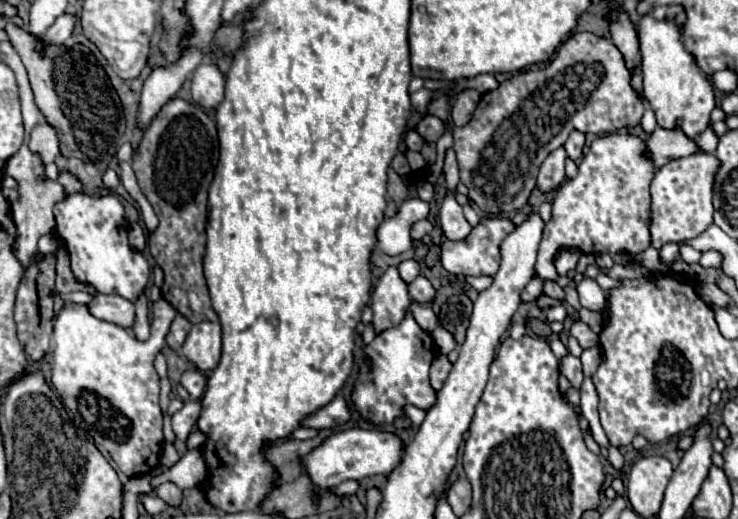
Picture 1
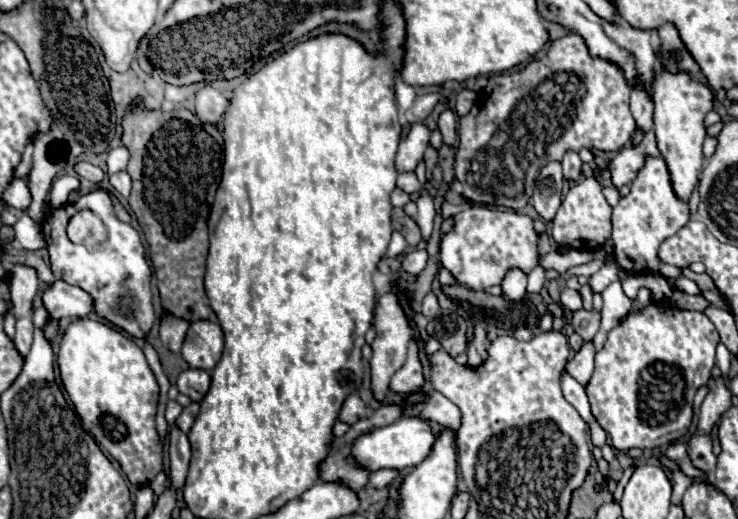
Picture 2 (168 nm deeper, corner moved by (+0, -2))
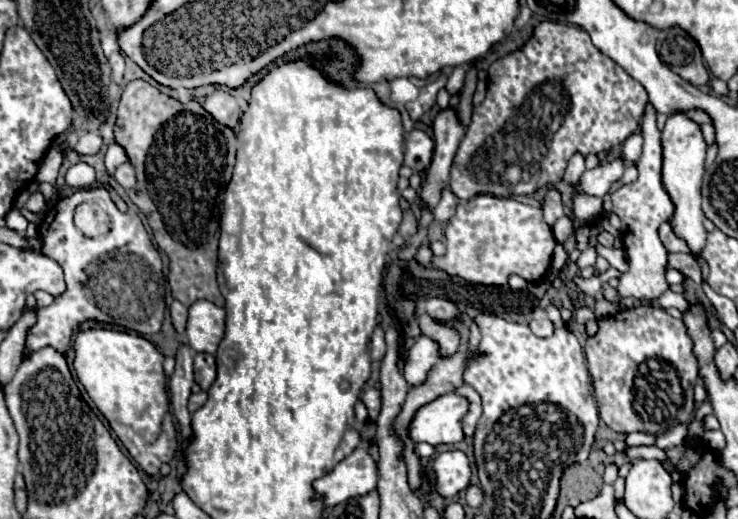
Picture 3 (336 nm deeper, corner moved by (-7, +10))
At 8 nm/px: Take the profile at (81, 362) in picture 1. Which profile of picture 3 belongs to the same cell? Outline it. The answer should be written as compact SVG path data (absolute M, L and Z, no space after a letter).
M90 328L76 334L74 340L74 370L76 376L80 374L80 382L86 388L88 396L94 400L96 408L104 414L110 428L116 432L118 440L126 446L130 456L136 460L136 464L148 474L156 476L160 472L160 466L164 462L170 462L178 450L176 438L170 438L170 444L158 442L158 434L162 430L162 418L170 410L168 392L166 392L166 376L164 376L164 356L158 352L158 348L139 334L128 334L108 328Z

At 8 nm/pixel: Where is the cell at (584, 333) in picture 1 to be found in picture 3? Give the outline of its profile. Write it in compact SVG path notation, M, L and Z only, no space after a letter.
M646 104L644 110L642 136L644 136L644 150L640 160L636 162L636 168L640 172L638 180L622 186L612 194L612 212L622 220L622 242L630 264L630 270L622 274L616 290L620 298L634 296L634 298L654 300L668 290L668 282L664 278L668 266L668 250L664 248L658 236L658 228L662 222L668 222L674 216L674 204L662 184L662 144L660 144L660 130L656 126L656 110L652 104Z

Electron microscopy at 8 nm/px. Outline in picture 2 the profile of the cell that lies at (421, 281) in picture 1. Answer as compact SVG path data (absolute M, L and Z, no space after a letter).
M433 292L425 296L421 314L423 314L423 316L427 316L427 318L435 318L435 316L439 314L439 304L437 304L437 298L435 298L435 294L433 294Z

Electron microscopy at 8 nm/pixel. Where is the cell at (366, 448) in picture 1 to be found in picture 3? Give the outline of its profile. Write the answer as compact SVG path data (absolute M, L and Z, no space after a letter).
M444 394L428 404L424 404L412 418L408 426L408 436L414 444L428 442L438 444L456 444L464 440L460 420L468 410L468 402L456 394Z

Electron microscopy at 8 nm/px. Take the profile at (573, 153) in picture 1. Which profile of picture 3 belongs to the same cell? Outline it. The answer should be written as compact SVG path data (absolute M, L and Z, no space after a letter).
M576 152L570 162L568 162L568 168L566 168L566 174L564 174L564 182L568 184L574 184L580 180L580 176L584 174L586 166L584 166L584 156L580 152Z

